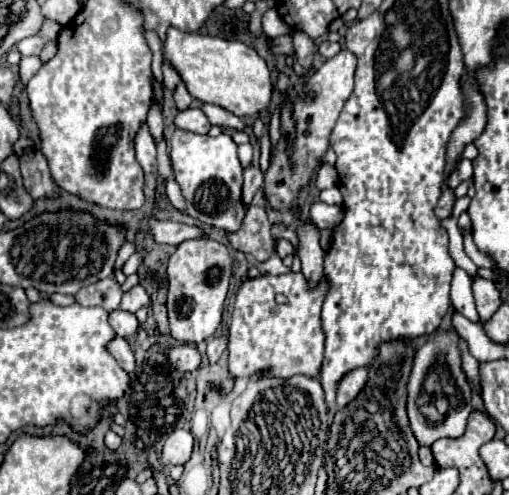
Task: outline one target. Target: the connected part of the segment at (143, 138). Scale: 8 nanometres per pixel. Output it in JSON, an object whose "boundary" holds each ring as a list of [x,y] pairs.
{"boundary":[[[144,122],[134,136],[134,146],[136,146],[136,158],[146,174],[156,172],[156,142],[148,130],[148,124]]]}

